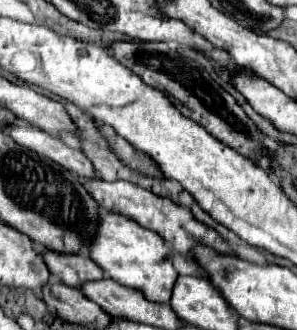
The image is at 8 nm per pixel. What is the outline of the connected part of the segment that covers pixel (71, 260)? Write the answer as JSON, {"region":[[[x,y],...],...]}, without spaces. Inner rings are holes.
{"region":[[[46,250],[44,260],[50,266],[50,272],[54,274],[54,280],[58,280],[66,286],[82,288],[82,284],[86,284],[86,282],[104,278],[102,268],[98,268],[98,264],[94,264],[94,260],[90,260],[88,254],[62,256],[62,254]]]}

